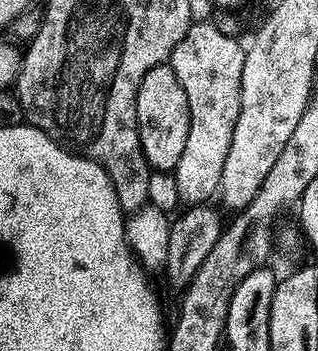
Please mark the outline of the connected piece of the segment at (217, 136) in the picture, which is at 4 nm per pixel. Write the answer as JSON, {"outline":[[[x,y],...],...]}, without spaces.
{"outline":[[[209,20],[191,24],[190,29],[176,43],[168,64],[176,71],[176,79],[180,79],[180,87],[184,87],[184,95],[188,95],[188,139],[184,142],[184,155],[180,155],[180,163],[172,170],[181,200],[187,206],[201,205],[209,202],[210,196],[219,192],[220,175],[224,175],[224,159],[228,159],[228,147],[232,147],[232,131],[236,131],[236,119],[240,119],[240,91],[244,75],[244,55],[246,50],[238,37],[224,35]]]}

